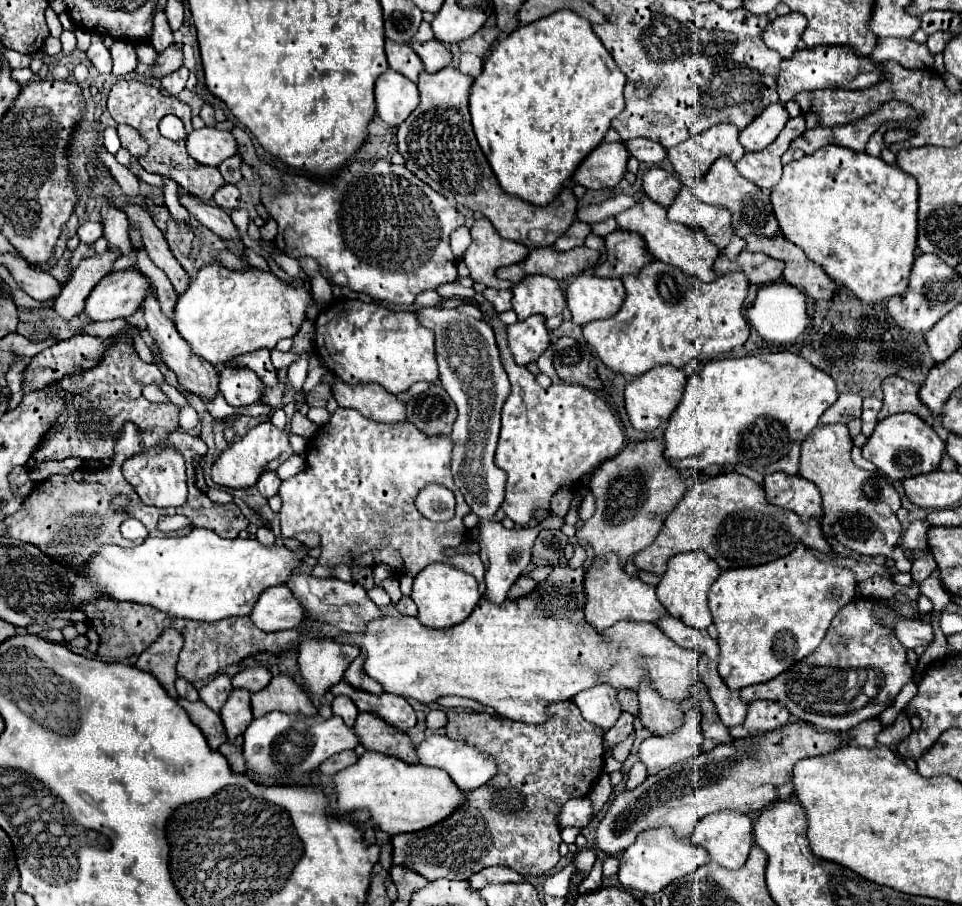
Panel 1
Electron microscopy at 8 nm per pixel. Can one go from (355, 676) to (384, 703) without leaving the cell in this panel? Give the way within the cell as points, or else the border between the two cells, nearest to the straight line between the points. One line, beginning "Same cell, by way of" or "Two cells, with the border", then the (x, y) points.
Two cells, with the border (344, 679), (351, 686), (353, 686), (354, 689), (361, 689), (364, 690), (366, 693), (379, 695), (382, 694), (384, 691)

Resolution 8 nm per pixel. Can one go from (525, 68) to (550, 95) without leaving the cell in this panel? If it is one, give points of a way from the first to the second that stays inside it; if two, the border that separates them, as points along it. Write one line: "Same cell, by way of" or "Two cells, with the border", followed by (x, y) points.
Same cell, by way of (528, 83)

